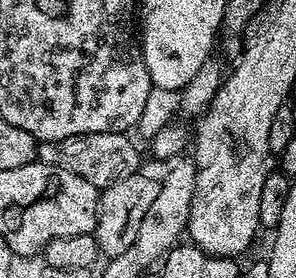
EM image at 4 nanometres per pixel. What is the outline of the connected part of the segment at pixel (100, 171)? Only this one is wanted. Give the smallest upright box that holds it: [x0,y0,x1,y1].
[36,133,142,191]

